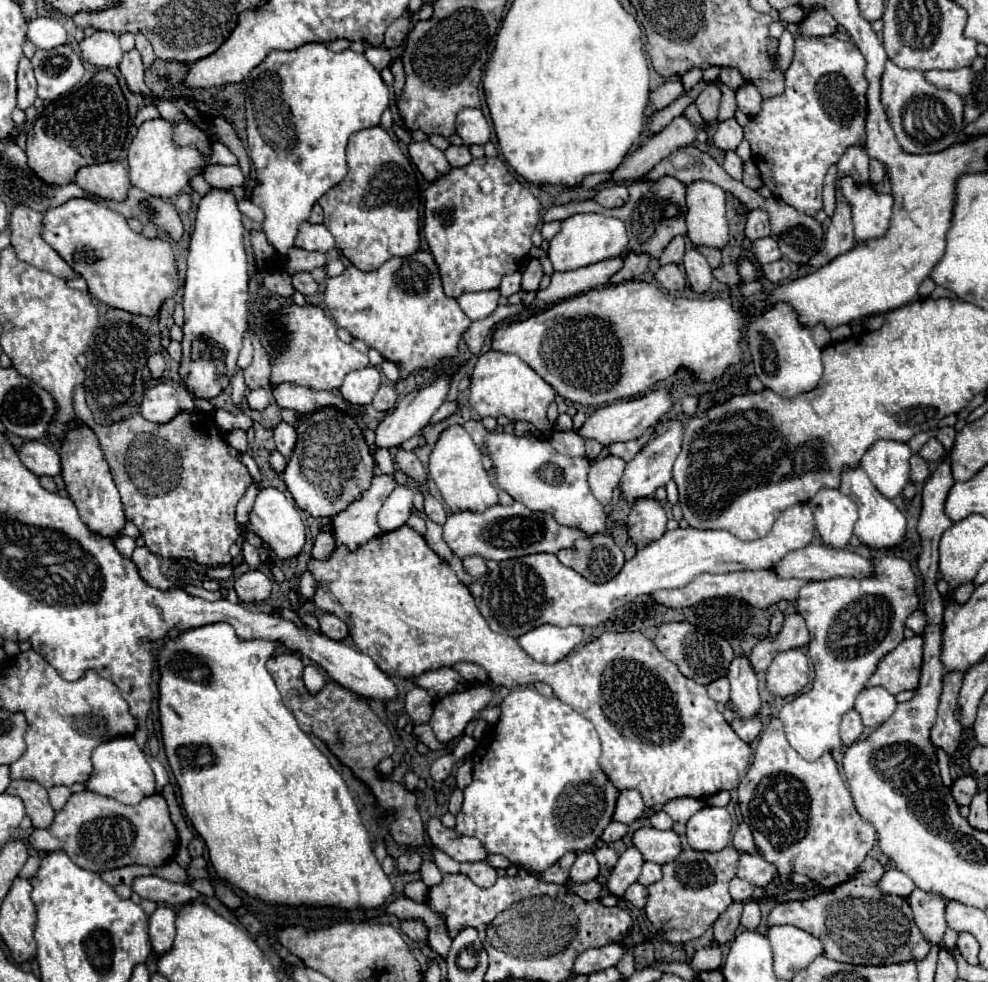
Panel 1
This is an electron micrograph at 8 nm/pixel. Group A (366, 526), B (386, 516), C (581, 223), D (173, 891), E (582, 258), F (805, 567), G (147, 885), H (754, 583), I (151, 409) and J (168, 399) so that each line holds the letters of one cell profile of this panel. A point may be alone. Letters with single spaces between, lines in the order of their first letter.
A
B
C E
D G
F
H
I J

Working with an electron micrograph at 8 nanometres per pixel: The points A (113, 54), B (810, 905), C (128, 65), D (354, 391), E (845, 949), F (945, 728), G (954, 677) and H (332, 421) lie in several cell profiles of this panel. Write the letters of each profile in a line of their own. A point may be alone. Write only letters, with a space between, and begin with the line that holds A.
A
B E
C
D
F G
H

